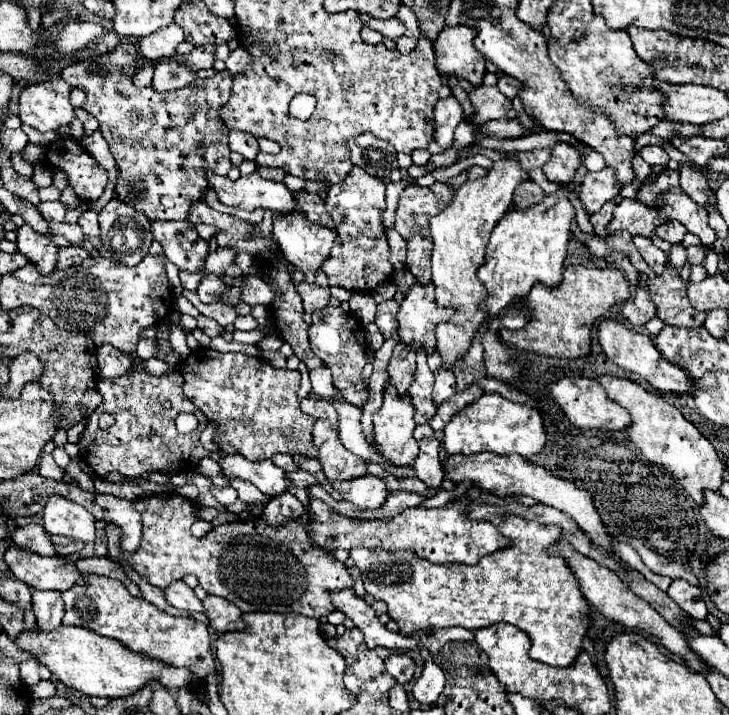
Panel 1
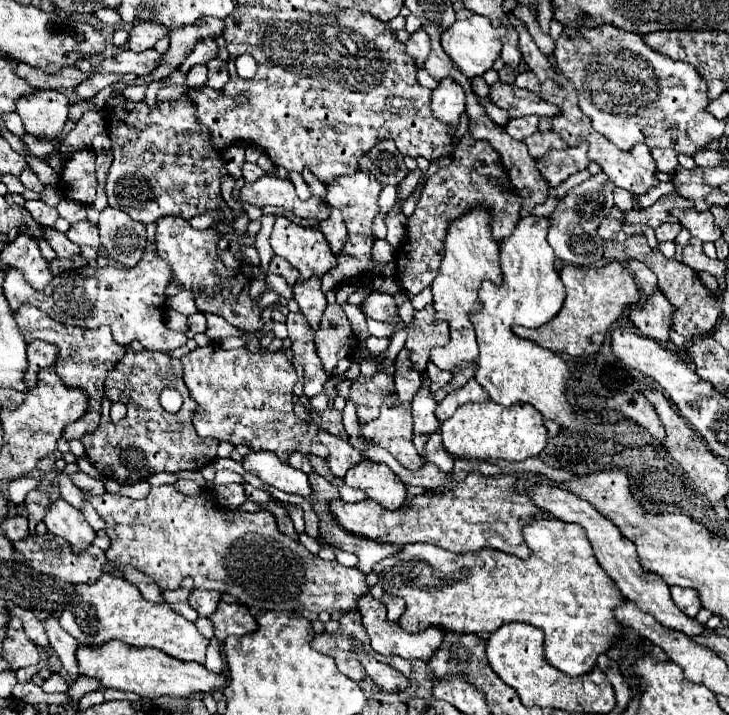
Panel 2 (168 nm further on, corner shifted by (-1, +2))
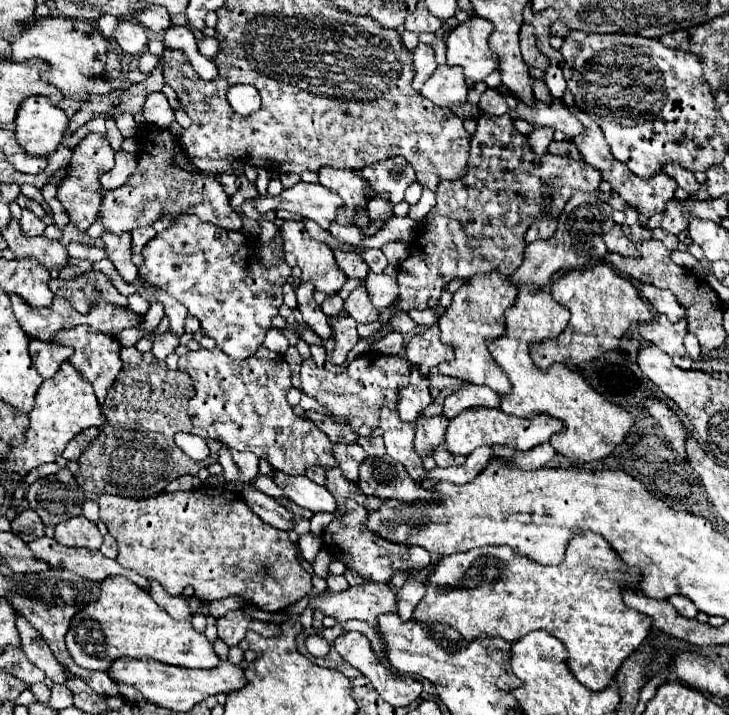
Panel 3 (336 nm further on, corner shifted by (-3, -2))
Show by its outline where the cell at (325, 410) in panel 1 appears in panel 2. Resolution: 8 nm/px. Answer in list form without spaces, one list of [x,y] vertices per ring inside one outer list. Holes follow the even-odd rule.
[[[295,404],[295,414],[305,420],[305,422],[315,422],[319,428],[331,432],[333,436],[339,436],[343,440],[347,440],[347,432],[343,428],[341,422],[341,412],[335,408],[327,408],[323,412],[307,412],[303,404]]]

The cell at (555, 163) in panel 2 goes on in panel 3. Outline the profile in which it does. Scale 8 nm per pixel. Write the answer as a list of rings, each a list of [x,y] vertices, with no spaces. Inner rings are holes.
[[[481,114],[477,118],[477,128],[471,136],[469,150],[469,170],[459,180],[443,180],[439,182],[435,196],[437,204],[429,212],[425,220],[419,222],[413,240],[409,242],[409,256],[399,266],[399,308],[403,310],[425,310],[437,304],[441,296],[441,288],[455,278],[469,278],[477,272],[499,270],[511,276],[519,266],[525,250],[525,232],[532,218],[551,212],[559,216],[563,212],[565,202],[579,190],[595,192],[599,188],[601,176],[599,170],[585,164],[583,160],[573,160],[569,156],[543,154],[535,162],[535,152],[523,142],[523,134],[513,128],[513,120],[509,114],[491,116]]]

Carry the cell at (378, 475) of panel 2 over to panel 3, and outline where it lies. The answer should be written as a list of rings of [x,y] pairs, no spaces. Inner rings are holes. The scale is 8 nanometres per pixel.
[[[367,456],[359,468],[359,482],[363,494],[377,498],[393,498],[405,504],[429,502],[435,498],[433,490],[423,490],[417,482],[409,478],[405,468],[391,456]]]

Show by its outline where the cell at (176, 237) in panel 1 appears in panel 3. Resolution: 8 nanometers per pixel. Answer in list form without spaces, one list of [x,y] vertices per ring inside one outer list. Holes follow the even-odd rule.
[[[185,214],[175,218],[167,230],[159,232],[143,248],[145,262],[141,266],[141,276],[179,300],[191,316],[199,318],[203,334],[213,338],[217,348],[235,362],[241,362],[263,344],[271,320],[283,304],[281,286],[291,276],[291,266],[283,260],[279,236],[275,238],[275,254],[279,256],[277,266],[263,268],[255,254],[255,242],[233,244],[227,230],[203,222],[193,214]]]

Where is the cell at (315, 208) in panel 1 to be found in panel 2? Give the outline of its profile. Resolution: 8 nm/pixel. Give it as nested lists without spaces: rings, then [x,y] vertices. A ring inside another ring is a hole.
[[[335,210],[331,214],[331,218],[327,218],[319,224],[319,230],[325,234],[333,254],[337,256],[341,252],[341,246],[345,246],[345,242],[347,242],[347,228],[345,228],[345,222],[343,222],[341,214]]]

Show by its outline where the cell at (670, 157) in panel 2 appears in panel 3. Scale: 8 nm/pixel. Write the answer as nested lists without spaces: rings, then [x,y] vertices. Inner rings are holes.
[[[677,162],[665,164],[663,170],[679,184],[679,188],[683,188],[683,190],[689,192],[689,194],[695,194],[695,192],[701,188],[701,184],[695,180],[695,176],[693,176],[687,168],[683,168],[681,164],[677,164]]]

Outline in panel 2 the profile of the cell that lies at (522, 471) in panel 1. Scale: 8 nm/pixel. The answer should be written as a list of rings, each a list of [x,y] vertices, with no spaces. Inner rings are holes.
[[[523,478],[517,482],[517,490],[521,492],[529,492],[529,496],[537,502],[539,508],[543,510],[549,510],[549,514],[553,514],[557,520],[565,520],[565,522],[575,522],[579,526],[585,528],[587,532],[587,538],[595,550],[595,556],[599,560],[599,566],[611,576],[611,580],[617,584],[617,588],[621,590],[621,594],[635,602],[639,610],[643,612],[649,612],[659,624],[663,624],[665,628],[673,628],[673,630],[679,630],[687,636],[709,636],[711,630],[707,630],[703,624],[699,624],[697,620],[685,616],[671,600],[671,594],[669,594],[669,586],[665,582],[661,582],[661,578],[657,574],[651,574],[651,572],[645,572],[639,564],[639,558],[637,558],[637,552],[635,552],[635,546],[633,542],[625,540],[623,534],[619,532],[619,528],[609,522],[605,516],[601,516],[587,500],[581,500],[579,496],[567,492],[567,490],[561,490],[557,486],[533,486],[533,484],[527,484]]]

